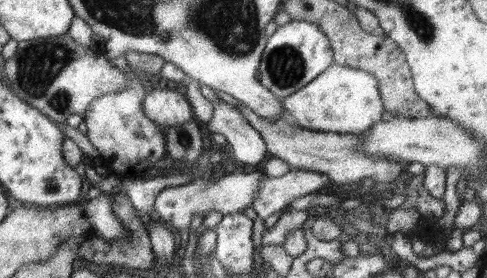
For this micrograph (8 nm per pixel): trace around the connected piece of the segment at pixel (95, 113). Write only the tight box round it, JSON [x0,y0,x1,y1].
[82,56,166,180]

